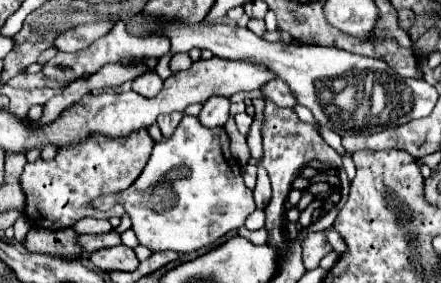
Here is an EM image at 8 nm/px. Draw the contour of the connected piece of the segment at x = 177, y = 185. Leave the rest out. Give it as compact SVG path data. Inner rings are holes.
M184 116L170 138L162 138L158 144L154 144L152 156L144 166L142 174L134 180L130 188L118 194L118 202L130 216L132 230L140 244L150 248L152 252L174 250L184 254L210 246L230 230L244 226L248 214L256 210L252 190L242 180L242 168L228 150L226 130L204 128L194 116Z

